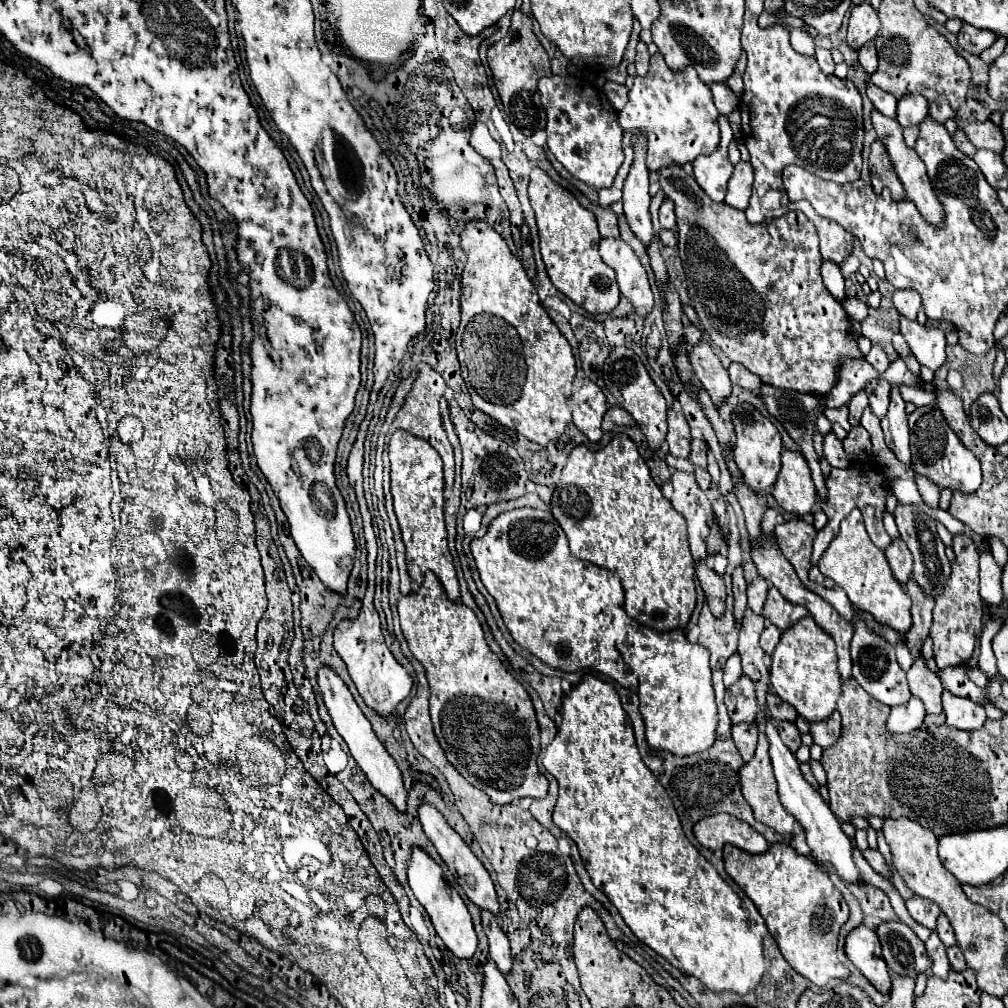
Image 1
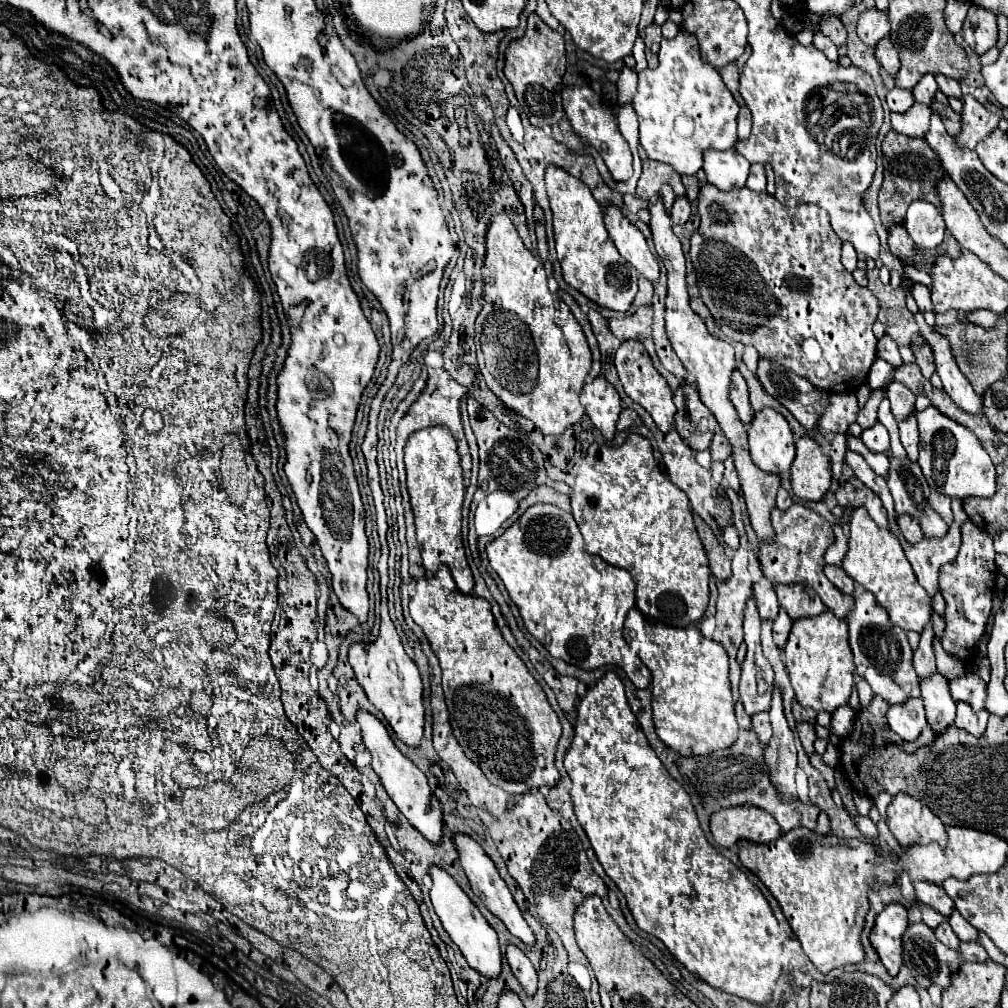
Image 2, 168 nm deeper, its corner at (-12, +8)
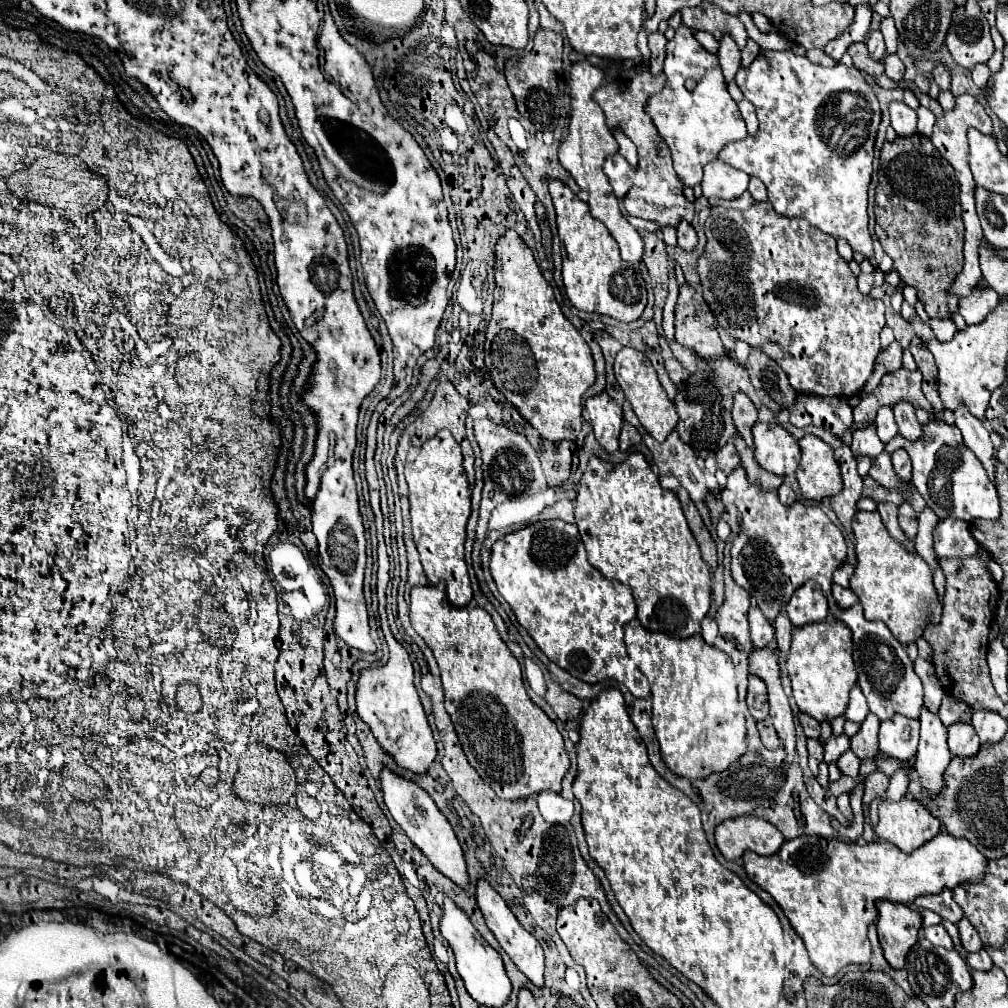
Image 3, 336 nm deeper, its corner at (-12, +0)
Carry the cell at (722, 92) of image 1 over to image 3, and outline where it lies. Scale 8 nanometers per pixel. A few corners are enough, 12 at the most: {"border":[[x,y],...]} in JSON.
{"border":[[728,35],[720,41],[724,79],[732,81],[740,69],[740,49]]}

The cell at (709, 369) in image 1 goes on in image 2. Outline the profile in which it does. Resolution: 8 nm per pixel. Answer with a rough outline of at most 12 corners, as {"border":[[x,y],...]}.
{"border":[[740,371],[732,375],[730,399],[744,425],[752,423],[748,387]]}

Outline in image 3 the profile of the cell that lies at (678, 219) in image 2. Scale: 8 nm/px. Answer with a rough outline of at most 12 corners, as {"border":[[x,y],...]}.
{"border":[[682,219],[678,229],[678,245],[692,251],[698,243],[694,227]]}

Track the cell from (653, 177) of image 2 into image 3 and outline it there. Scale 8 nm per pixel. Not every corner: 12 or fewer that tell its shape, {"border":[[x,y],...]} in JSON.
{"border":[[664,75],[604,83],[592,97],[640,167],[624,209],[662,227],[692,221],[670,151],[642,109]]}

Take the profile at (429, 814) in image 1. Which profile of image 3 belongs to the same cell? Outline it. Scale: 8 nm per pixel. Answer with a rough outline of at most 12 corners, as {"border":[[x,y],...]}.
{"border":[[476,885],[488,929],[516,967],[542,985],[540,943],[508,909],[498,891]]}

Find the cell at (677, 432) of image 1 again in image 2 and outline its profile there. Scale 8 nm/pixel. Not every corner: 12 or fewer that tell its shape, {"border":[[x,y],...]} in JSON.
{"border":[[696,383],[674,393],[676,431],[694,451],[710,447],[716,417]]}

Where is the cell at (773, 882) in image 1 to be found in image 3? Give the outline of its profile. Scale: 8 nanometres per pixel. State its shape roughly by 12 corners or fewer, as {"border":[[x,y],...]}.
{"border":[[946,831],[912,853],[796,837],[748,877],[774,897],[812,965],[870,961],[876,901],[984,879]]}

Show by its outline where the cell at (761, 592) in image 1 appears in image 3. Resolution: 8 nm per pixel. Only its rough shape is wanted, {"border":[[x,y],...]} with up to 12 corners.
{"border":[[756,605],[750,607],[754,647],[770,645],[774,627]]}

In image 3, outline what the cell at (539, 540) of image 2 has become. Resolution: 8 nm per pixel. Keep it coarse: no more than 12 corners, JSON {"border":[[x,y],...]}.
{"border":[[576,525],[498,539],[490,573],[550,661],[650,697],[622,639],[632,589]]}

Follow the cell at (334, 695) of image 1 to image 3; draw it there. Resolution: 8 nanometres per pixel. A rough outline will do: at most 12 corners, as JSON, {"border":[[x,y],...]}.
{"border":[[380,771],[392,819],[430,863],[468,887],[462,847],[432,797]]}

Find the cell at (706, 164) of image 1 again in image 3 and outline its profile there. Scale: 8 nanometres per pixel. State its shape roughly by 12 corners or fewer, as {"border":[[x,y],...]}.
{"border":[[722,161],[704,167],[706,199],[738,199],[748,175]]}

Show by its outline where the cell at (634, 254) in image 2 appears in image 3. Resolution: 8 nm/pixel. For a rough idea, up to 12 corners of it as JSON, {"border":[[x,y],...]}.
{"border":[[570,69],[570,135],[562,167],[606,225],[626,263],[642,263],[644,243],[620,213],[602,171],[618,151],[592,93],[604,69]]}

